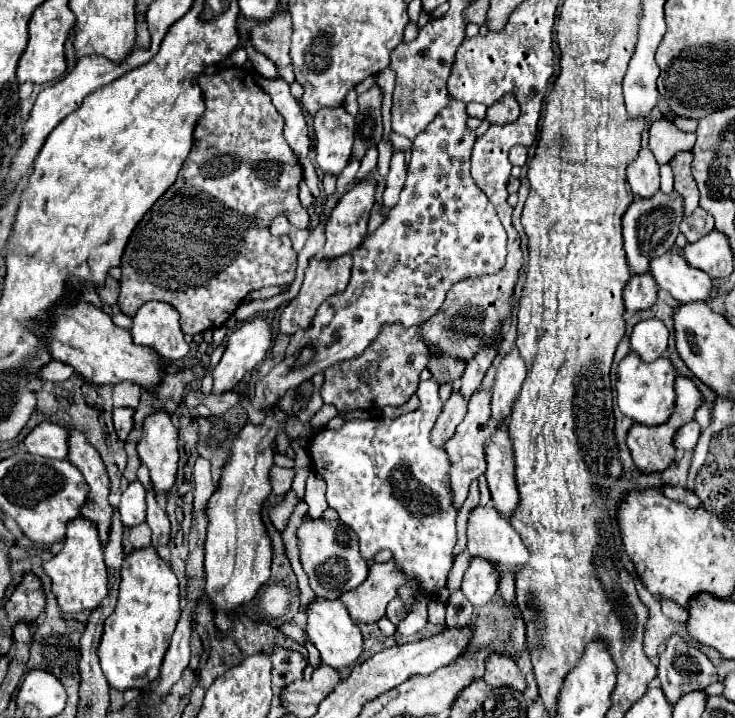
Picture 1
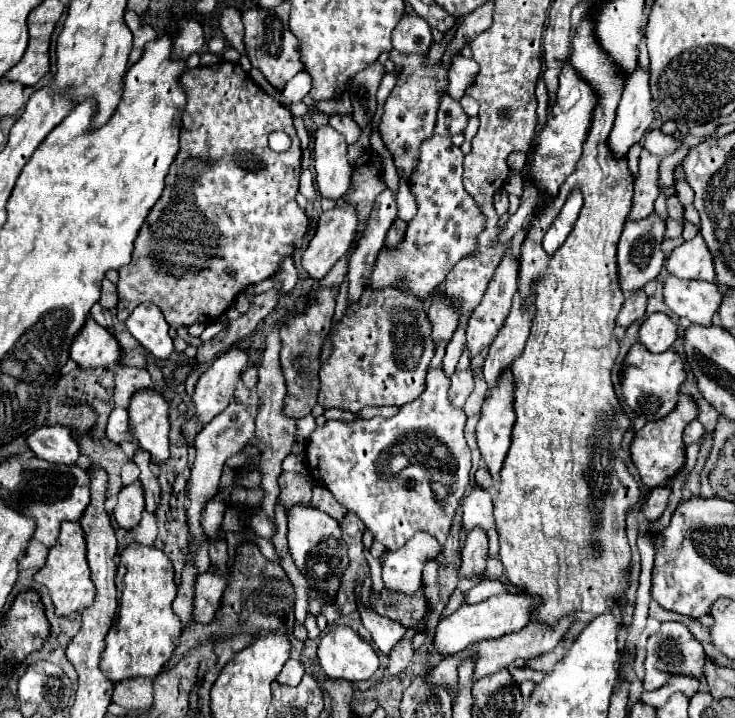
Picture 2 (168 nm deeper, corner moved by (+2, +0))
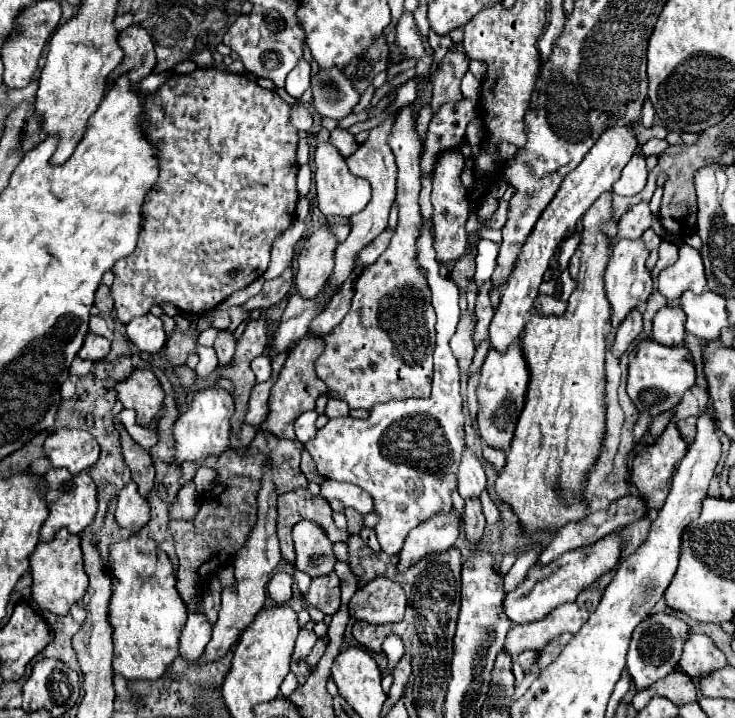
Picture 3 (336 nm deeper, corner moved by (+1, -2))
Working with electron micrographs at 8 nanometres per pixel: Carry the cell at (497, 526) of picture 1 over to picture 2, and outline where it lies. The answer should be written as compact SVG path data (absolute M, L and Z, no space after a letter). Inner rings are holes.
M472 484L470 492L466 494L466 498L462 502L462 510L464 510L466 530L472 530L474 526L480 526L482 530L496 528L494 514L492 514L494 504L492 504L492 496L486 488Z

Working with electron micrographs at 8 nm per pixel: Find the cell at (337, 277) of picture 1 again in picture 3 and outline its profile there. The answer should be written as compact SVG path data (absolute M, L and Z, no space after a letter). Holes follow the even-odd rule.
M307 334L303 336L293 350L287 354L287 360L279 372L279 378L275 380L273 388L271 388L271 396L269 396L269 416L267 416L267 430L271 430L271 434L275 434L277 438L295 438L293 432L293 422L307 410L315 408L315 400L325 394L325 384L319 380L319 376L315 374L315 360L323 354L323 336L315 336L315 334Z

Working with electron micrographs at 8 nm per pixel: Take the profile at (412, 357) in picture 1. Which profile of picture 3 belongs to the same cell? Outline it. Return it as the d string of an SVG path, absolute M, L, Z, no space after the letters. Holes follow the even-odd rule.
M403 106L395 114L391 134L387 138L395 160L397 160L397 204L399 204L399 224L391 238L389 248L377 258L375 264L367 266L363 276L357 280L355 298L349 314L325 336L325 352L315 362L317 376L327 384L327 398L339 398L349 404L351 410L365 408L371 410L375 404L405 400L405 398L427 398L431 394L433 378L433 350L435 350L435 310L431 306L431 290L419 272L417 264L417 226L419 226L419 190L421 172L419 158L423 150L421 136L417 132L417 118L413 116L413 106Z

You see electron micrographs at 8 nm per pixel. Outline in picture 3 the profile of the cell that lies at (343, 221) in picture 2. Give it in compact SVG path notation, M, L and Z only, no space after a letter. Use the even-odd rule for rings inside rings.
M327 224L317 228L303 244L303 250L297 256L299 270L295 276L297 290L303 294L303 298L317 296L325 286L335 266L337 244L339 240L333 236Z

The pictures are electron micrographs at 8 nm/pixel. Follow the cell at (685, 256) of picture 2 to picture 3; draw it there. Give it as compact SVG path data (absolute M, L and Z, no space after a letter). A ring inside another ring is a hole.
M681 244L679 248L679 260L665 268L657 278L657 290L667 298L675 300L685 290L691 290L695 294L703 294L707 280L705 280L705 268L699 250Z

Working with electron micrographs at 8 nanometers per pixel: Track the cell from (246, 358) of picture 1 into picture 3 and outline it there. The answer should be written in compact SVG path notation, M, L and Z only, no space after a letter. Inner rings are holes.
M211 384L195 392L189 410L181 414L173 426L177 464L183 464L185 460L201 460L209 454L221 454L223 450L227 450L229 448L229 422L231 422L233 412L235 412L233 396L225 388Z

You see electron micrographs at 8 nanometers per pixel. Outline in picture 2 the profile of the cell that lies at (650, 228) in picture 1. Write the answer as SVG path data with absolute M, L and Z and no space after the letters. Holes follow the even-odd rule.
M656 214L640 220L640 222L626 220L624 232L618 242L618 256L616 256L618 280L620 280L620 288L622 288L624 296L630 296L632 292L642 290L650 280L654 280L660 274L660 270L664 266L664 254L660 250L660 244L664 240L662 238L664 230L666 230L666 224Z

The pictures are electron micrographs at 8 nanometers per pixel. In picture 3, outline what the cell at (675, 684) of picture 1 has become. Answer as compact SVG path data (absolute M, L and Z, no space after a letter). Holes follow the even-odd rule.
M651 614L647 620L643 620L631 638L629 652L627 652L627 670L635 682L637 690L645 690L657 680L665 678L669 672L673 672L679 666L683 646L689 638L689 626L685 620L673 614Z

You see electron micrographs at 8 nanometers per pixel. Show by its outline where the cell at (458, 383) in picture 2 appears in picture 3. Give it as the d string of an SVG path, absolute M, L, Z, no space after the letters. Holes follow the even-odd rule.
M465 314L461 318L461 322L457 324L455 336L451 338L451 350L453 350L453 356L459 362L459 370L461 370L463 376L469 374L469 366L471 366L471 360L473 360L473 354L475 354L473 328L475 328L475 318Z

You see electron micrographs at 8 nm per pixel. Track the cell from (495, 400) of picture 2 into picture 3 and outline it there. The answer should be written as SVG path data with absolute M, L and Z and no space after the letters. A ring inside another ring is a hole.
M515 342L515 346L507 350L507 354L499 354L497 350L491 348L485 364L481 366L481 382L477 388L479 436L487 446L499 448L503 452L509 450L509 444L513 440L513 430L523 408L525 392L527 392L527 366L523 366L523 354L519 354L519 342Z

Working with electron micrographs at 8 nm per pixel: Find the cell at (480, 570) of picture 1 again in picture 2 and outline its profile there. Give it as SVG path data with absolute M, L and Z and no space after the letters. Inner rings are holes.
M474 528L474 532L466 534L466 542L460 556L462 556L462 566L458 570L460 578L472 578L486 568L488 538L486 532L482 532L482 528Z

